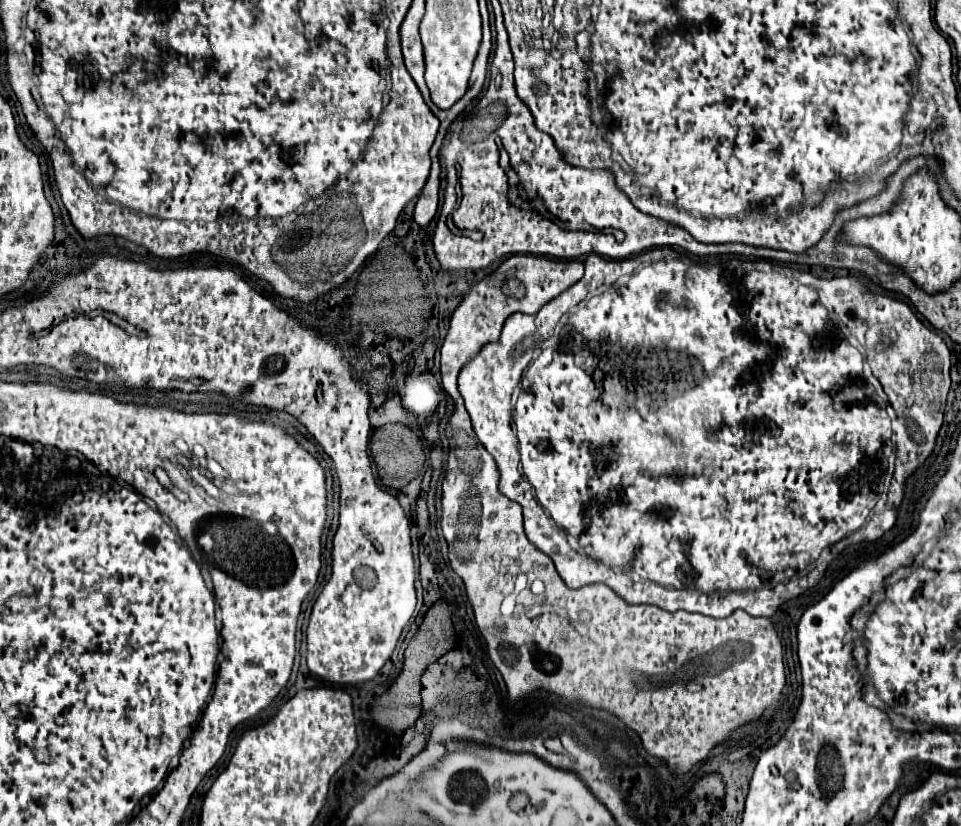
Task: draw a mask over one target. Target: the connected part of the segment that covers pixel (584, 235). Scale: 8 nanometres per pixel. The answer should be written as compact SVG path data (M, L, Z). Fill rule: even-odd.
M510 100L504 102L508 106L508 116L504 124L498 128L502 146L510 154L512 168L520 176L520 184L534 198L542 198L546 210L562 220L552 222L538 212L521 210L510 204L508 200L508 176L498 160L498 146L494 142L496 134L476 142L464 144L458 152L460 164L460 186L462 186L462 202L460 208L454 210L456 193L451 183L458 182L455 168L443 165L448 177L448 186L444 194L444 205L437 220L436 230L432 236L434 254L444 272L456 270L480 270L490 264L512 256L512 254L534 254L534 256L550 256L560 260L574 260L588 254L608 256L608 258L628 258L632 254L640 254L654 246L680 246L696 256L714 256L714 254L742 254L748 258L764 258L782 262L780 250L754 248L744 244L702 244L692 238L684 228L666 224L660 218L642 214L632 206L628 196L616 186L614 172L604 170L588 170L580 166L572 166L564 160L562 152L556 148L554 140L540 132L534 124L534 116L524 102ZM504 198L504 202L502 202ZM452 214L456 228L460 230L478 230L484 234L482 240L472 240L468 236L458 236L448 228L446 220ZM482 226L482 228L480 228ZM480 260L480 262L478 262Z

